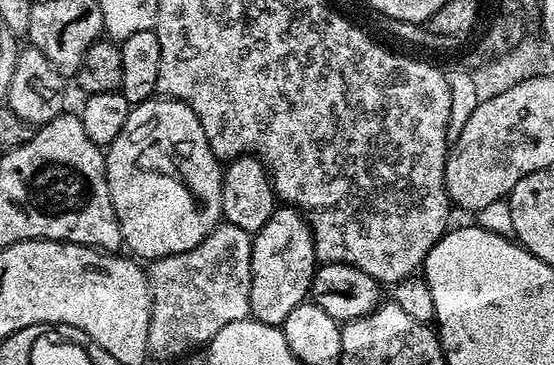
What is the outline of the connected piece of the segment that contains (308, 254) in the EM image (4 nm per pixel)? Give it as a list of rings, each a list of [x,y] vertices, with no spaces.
[[[277,205],[252,239],[251,317],[262,324],[283,327],[286,316],[309,297],[318,259],[310,224],[294,206]]]

